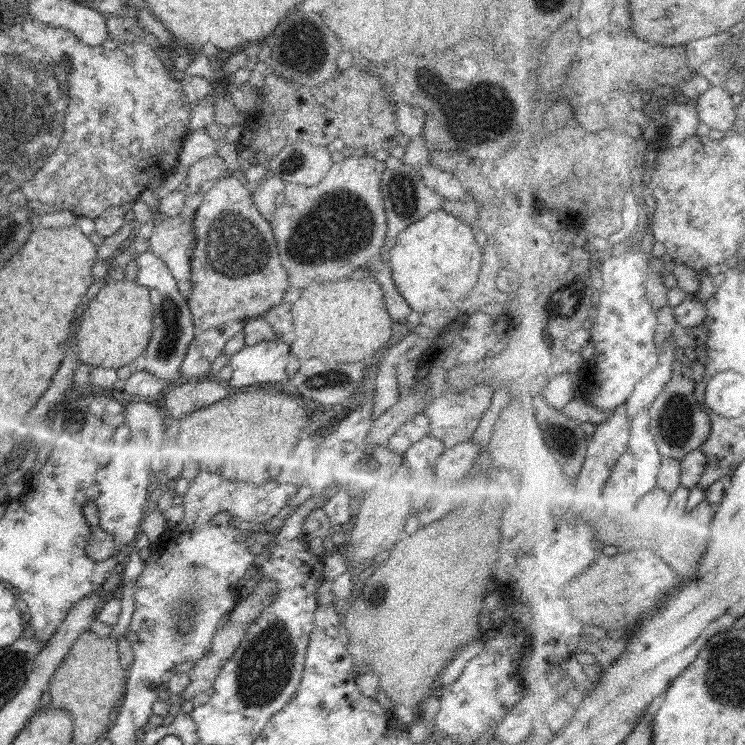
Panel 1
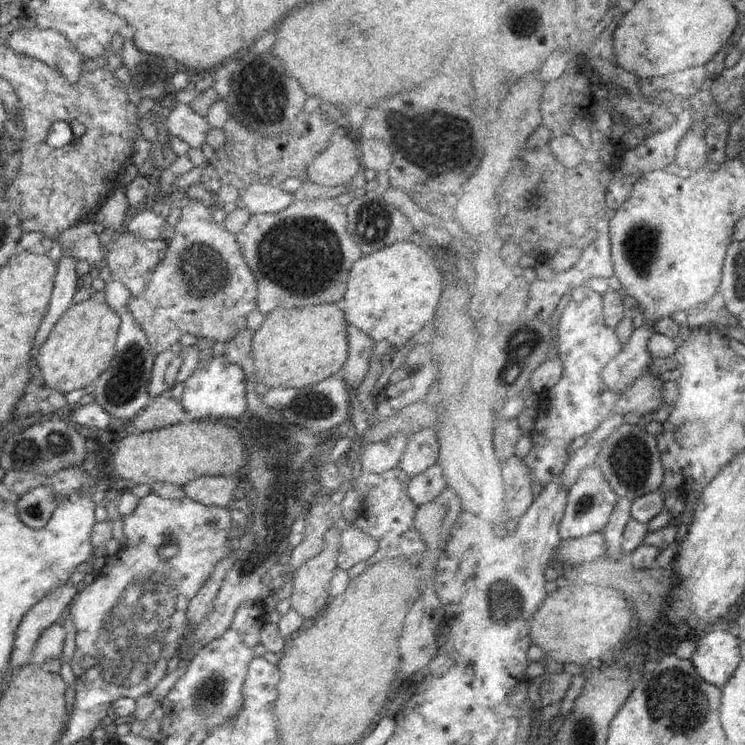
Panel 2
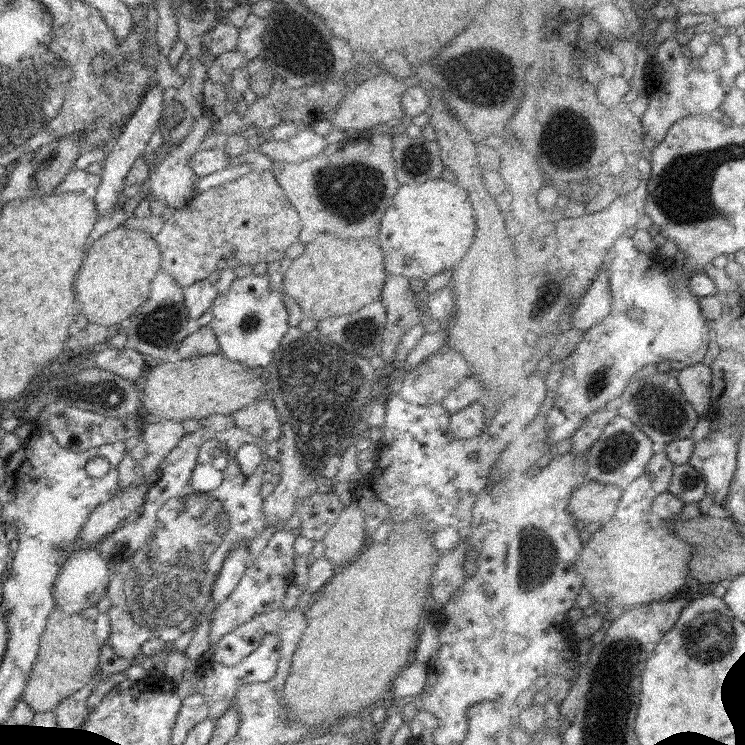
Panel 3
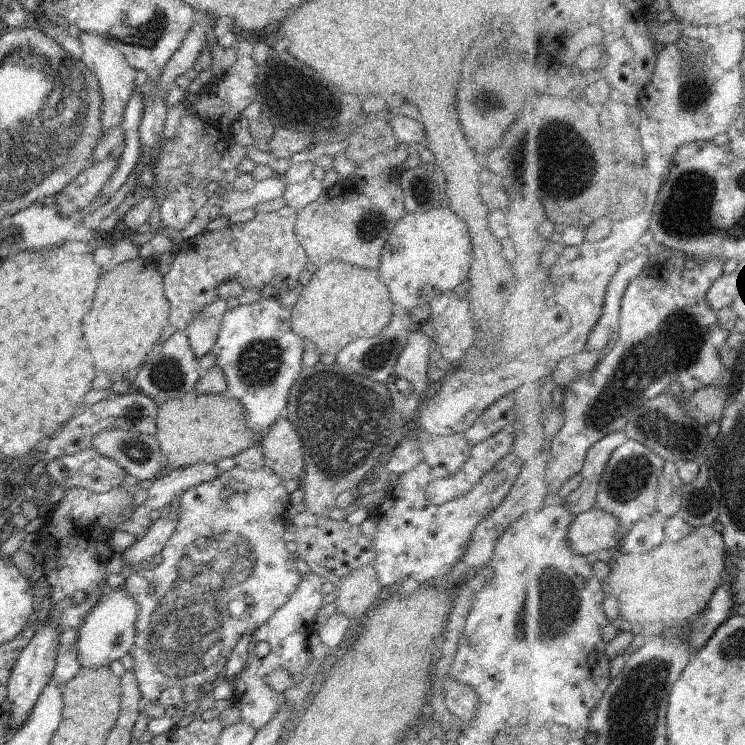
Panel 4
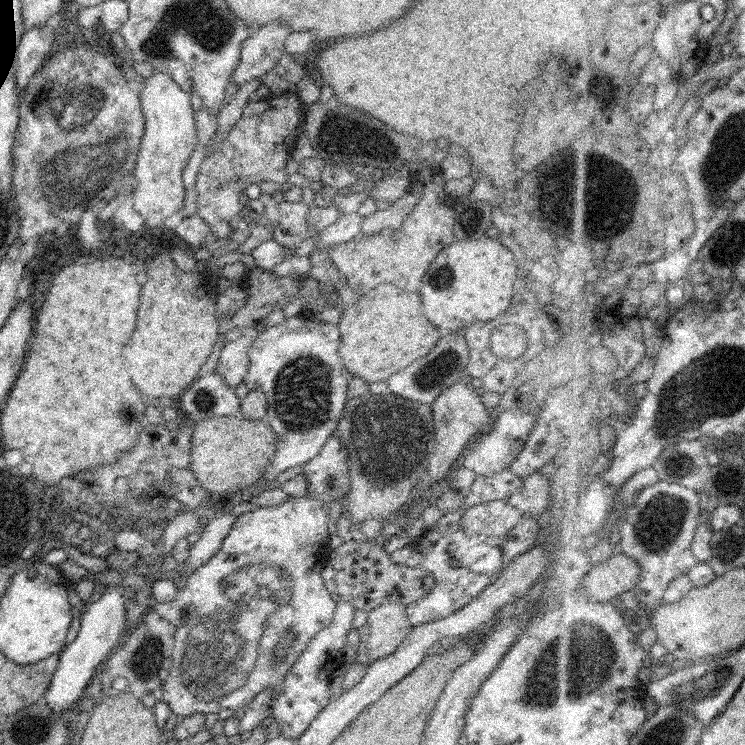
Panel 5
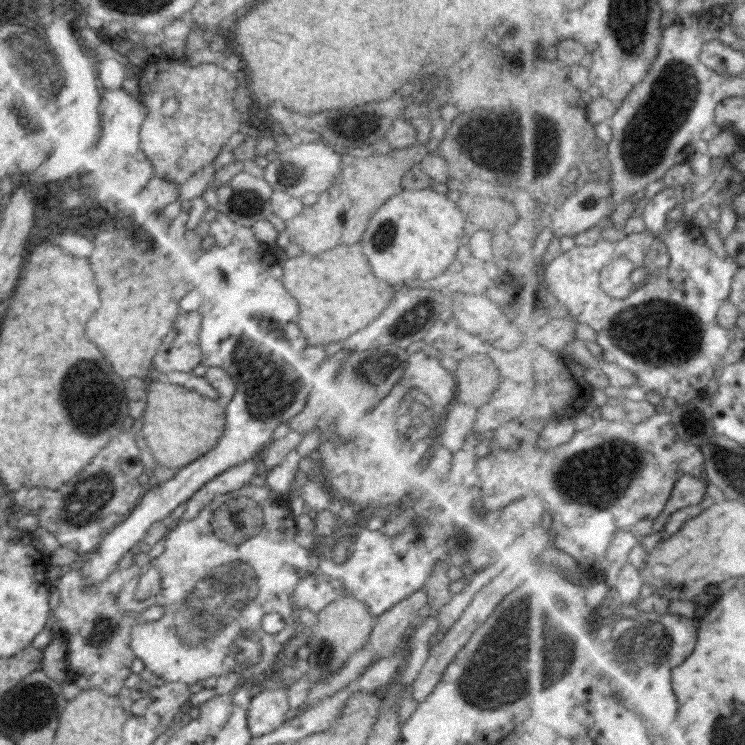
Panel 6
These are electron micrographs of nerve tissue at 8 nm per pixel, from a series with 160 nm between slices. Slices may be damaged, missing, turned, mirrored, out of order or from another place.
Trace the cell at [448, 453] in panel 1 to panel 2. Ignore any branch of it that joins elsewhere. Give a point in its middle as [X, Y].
[425, 488]

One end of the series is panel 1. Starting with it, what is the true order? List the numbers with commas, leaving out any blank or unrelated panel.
1, 2, 3, 4, 5, 6

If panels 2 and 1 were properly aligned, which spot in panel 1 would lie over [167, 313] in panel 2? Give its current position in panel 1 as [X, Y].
[205, 288]

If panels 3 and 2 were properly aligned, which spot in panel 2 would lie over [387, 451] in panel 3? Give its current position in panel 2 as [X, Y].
[353, 513]

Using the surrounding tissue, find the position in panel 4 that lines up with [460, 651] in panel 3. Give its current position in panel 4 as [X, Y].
[484, 681]

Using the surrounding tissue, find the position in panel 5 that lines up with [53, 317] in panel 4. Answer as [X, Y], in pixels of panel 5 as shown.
[96, 337]

